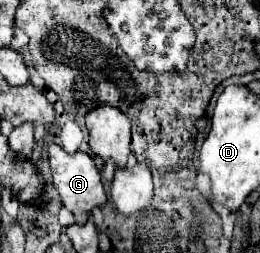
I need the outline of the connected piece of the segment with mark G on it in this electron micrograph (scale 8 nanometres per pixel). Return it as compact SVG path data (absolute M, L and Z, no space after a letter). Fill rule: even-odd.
M50 144L48 146L48 162L50 162L50 170L52 170L52 184L58 192L58 196L62 198L62 204L78 218L78 224L84 224L88 214L92 212L92 208L102 206L108 200L94 160L90 158L90 154L84 154L84 152L68 154L58 144Z

